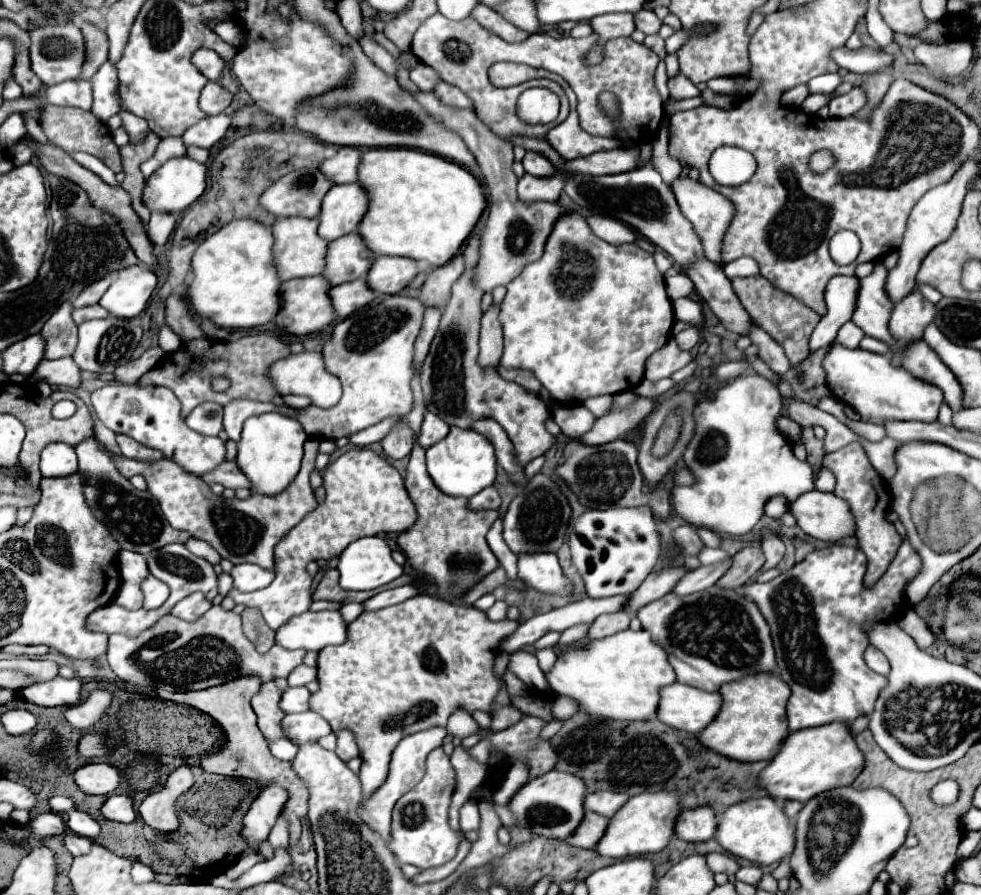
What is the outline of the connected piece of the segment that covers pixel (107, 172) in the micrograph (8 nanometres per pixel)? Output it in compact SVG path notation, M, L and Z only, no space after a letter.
M82 152L75 153L74 155L72 155L72 158L75 161L78 161L78 163L84 168L94 172L109 185L112 185L113 187L120 186L120 184L116 181L115 173L110 168L108 168L102 161L100 161L100 159Z

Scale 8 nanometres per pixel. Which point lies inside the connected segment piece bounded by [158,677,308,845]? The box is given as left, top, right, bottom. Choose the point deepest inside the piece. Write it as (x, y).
(245, 754)

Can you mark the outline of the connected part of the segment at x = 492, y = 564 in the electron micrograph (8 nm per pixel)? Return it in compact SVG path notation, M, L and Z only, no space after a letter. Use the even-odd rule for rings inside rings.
M416 443L412 453L410 453L410 463L406 469L406 491L410 495L410 499L416 505L418 511L418 521L412 529L400 533L398 547L400 551L408 557L408 563L412 567L412 571L416 575L424 575L428 577L428 581L436 587L438 597L446 599L446 601L462 601L462 597L474 587L478 585L488 573L492 573L498 567L498 559L494 557L494 553L490 551L490 547L486 545L486 531L490 529L490 525L500 517L498 511L478 511L472 513L470 509L466 509L468 501L458 501L454 497L442 497L442 493L438 493L438 489L434 489L430 475L426 473L426 461L424 461L424 449Z

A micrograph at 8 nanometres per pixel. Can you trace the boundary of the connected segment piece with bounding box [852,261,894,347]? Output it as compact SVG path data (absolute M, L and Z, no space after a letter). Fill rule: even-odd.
M876 261L874 271L868 277L860 279L858 305L852 321L868 337L884 341L888 347L892 347L894 337L890 335L890 329L888 329L892 299L886 293L886 277L888 277L888 269L884 267L882 261Z

